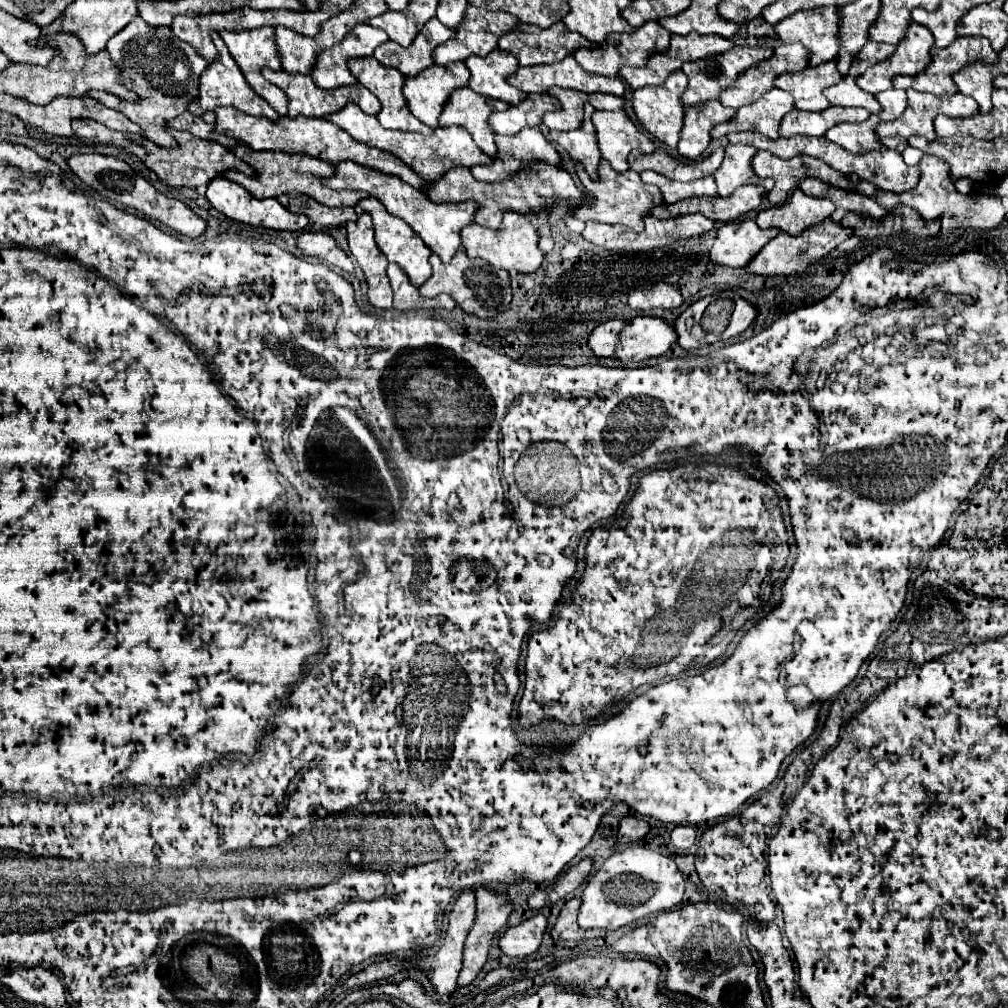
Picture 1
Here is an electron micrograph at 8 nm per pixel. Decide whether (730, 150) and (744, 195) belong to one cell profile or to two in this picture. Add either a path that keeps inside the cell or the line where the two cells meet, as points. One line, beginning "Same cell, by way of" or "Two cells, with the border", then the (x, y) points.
Two cells, with the border (718, 195), (722, 197), (730, 196), (733, 192), (735, 192), (737, 188), (739, 188), (739, 186), (744, 185), (759, 185), (767, 187)

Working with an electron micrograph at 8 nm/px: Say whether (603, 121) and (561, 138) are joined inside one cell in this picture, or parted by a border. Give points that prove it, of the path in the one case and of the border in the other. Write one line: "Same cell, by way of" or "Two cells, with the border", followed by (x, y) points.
Two cells, with the border (596, 111), (591, 116), (591, 120), (593, 121), (593, 126), (595, 127), (597, 144), (599, 145), (599, 150), (601, 151), (602, 159)

